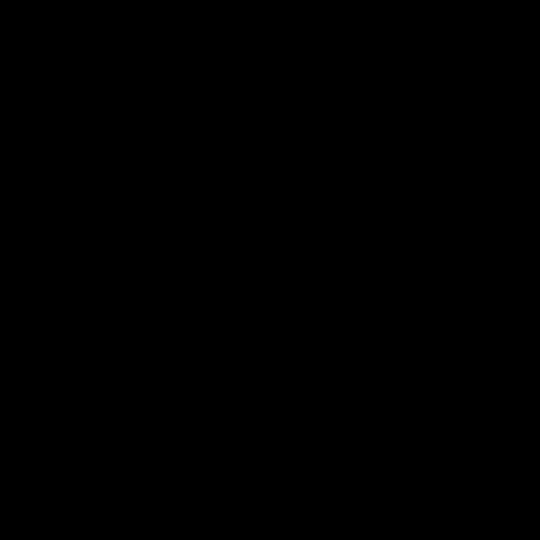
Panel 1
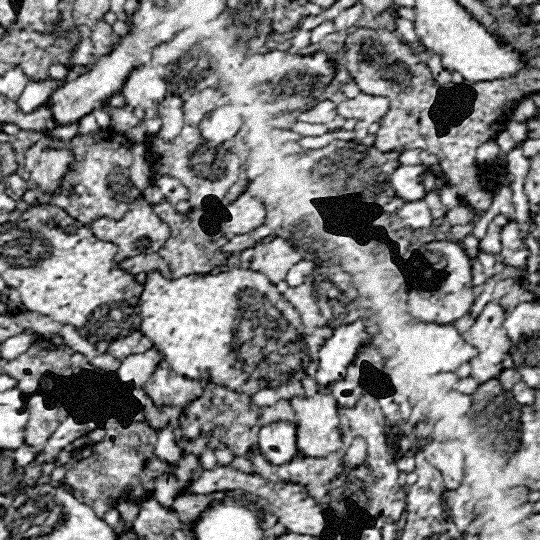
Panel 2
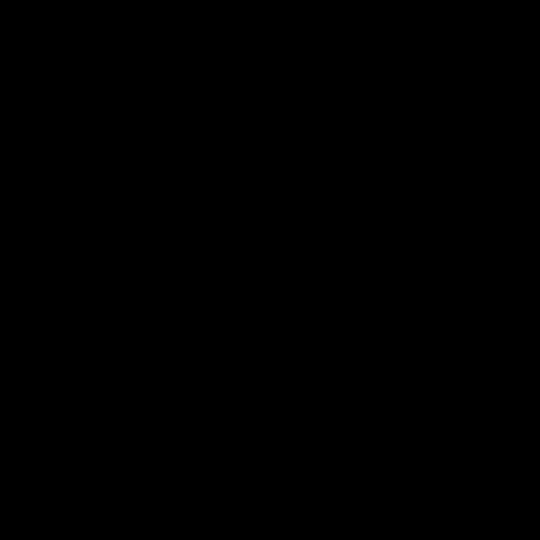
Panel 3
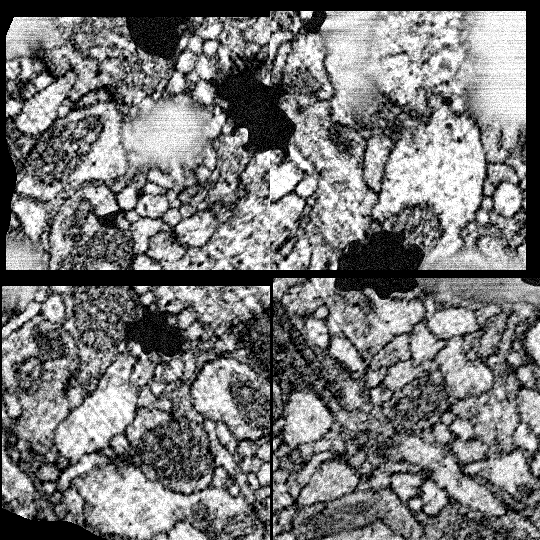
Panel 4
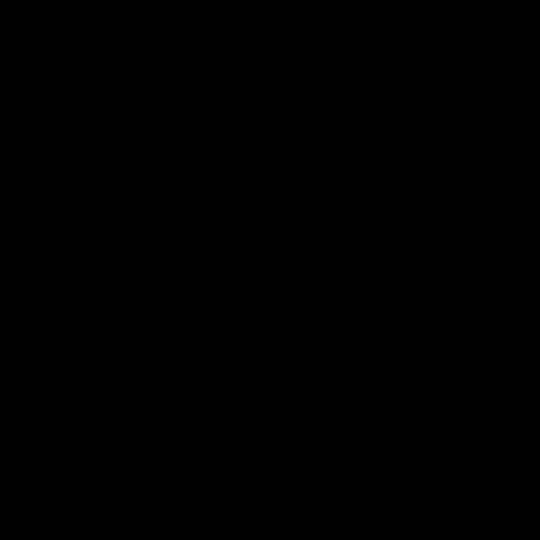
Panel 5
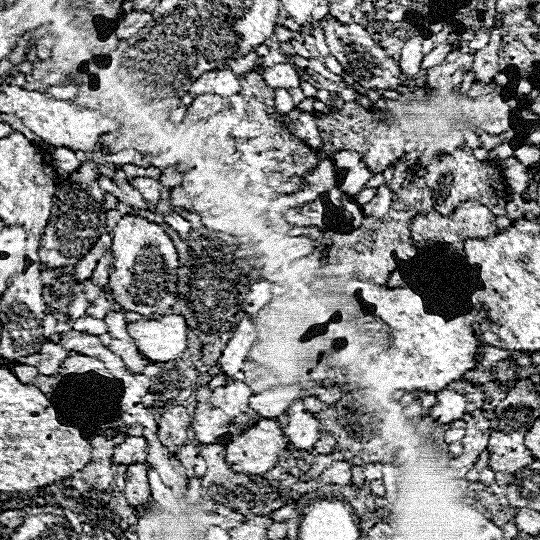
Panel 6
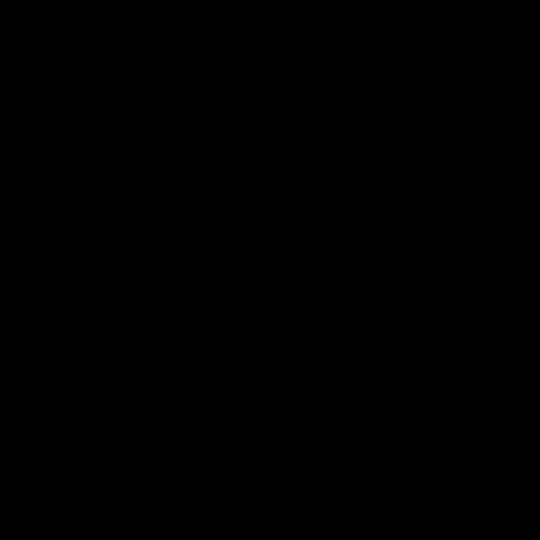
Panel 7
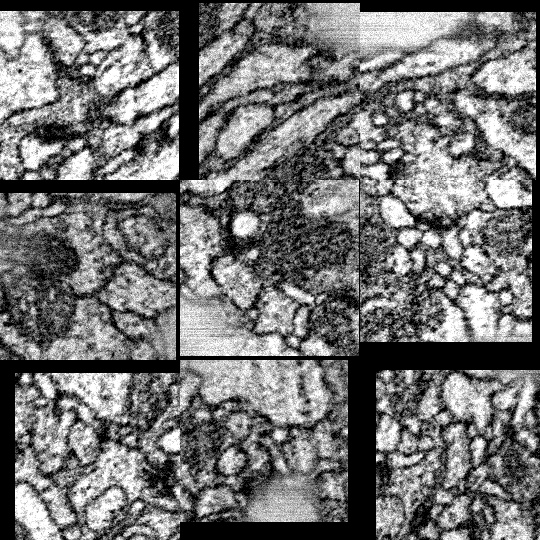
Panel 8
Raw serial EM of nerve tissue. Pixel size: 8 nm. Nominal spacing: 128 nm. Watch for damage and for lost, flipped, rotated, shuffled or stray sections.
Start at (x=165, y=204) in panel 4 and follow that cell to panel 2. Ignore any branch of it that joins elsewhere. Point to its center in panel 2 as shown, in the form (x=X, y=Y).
(x=323, y=113)

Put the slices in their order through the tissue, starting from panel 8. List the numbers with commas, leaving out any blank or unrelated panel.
8, 2, 6, 4

